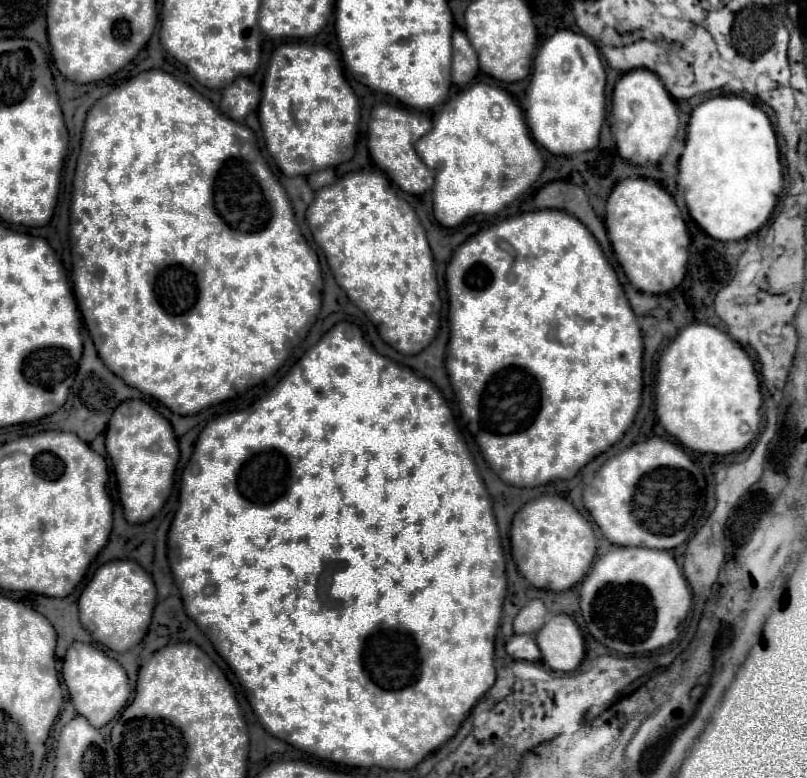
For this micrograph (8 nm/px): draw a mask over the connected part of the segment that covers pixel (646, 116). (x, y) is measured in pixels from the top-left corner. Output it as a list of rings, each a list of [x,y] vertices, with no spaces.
[[[633,69],[625,73],[613,89],[613,137],[619,155],[633,165],[655,165],[667,155],[671,141],[677,135],[679,115],[673,97],[653,71]]]

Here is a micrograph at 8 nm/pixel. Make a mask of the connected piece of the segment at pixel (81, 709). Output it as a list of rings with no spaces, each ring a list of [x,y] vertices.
[[[79,641],[69,645],[65,659],[63,659],[61,675],[69,689],[75,711],[79,715],[83,715],[97,729],[107,725],[121,709],[125,709],[125,705],[129,701],[131,689],[129,689],[129,679],[127,679],[125,669],[115,659],[107,657],[95,645],[79,643]]]

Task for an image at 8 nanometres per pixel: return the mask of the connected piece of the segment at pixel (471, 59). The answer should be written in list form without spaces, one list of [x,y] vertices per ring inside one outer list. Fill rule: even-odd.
[[[457,29],[453,33],[453,83],[457,85],[465,85],[469,83],[479,71],[479,63],[477,63],[477,55],[475,49],[471,47],[467,35]]]

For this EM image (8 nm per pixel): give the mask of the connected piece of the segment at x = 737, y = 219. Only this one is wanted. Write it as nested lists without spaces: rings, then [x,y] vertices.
[[[719,95],[697,105],[689,117],[679,185],[691,217],[719,241],[737,241],[759,231],[781,193],[781,163],[767,115],[737,95]]]

